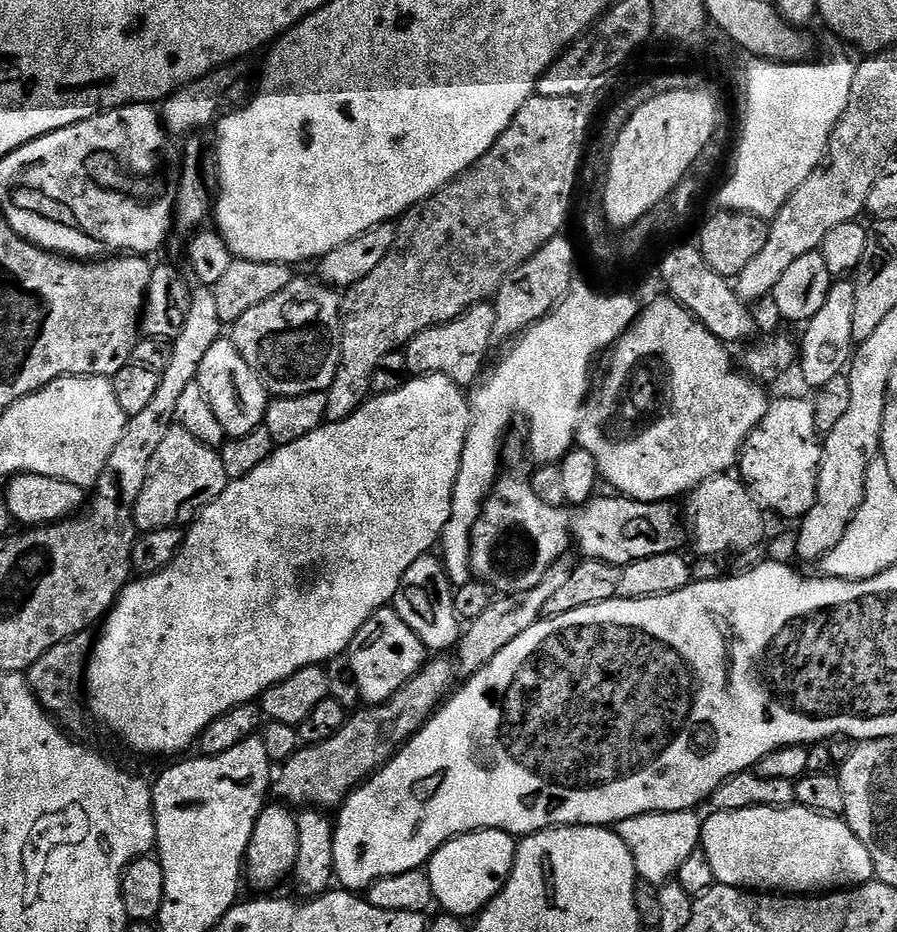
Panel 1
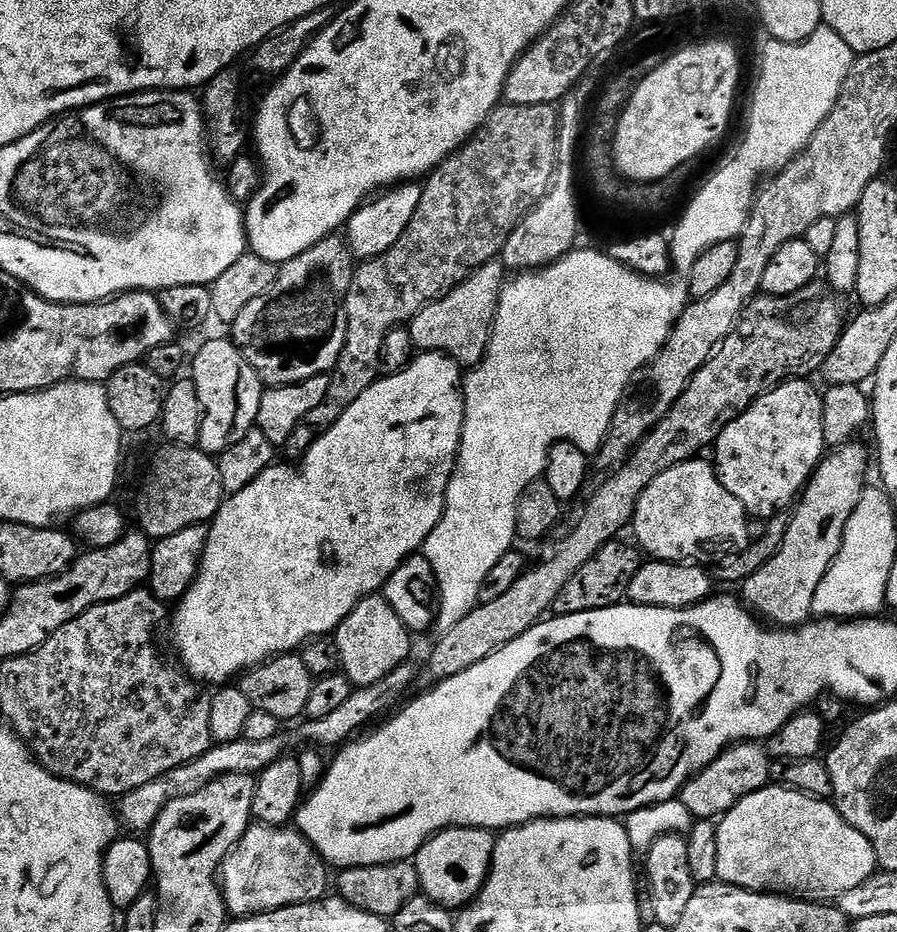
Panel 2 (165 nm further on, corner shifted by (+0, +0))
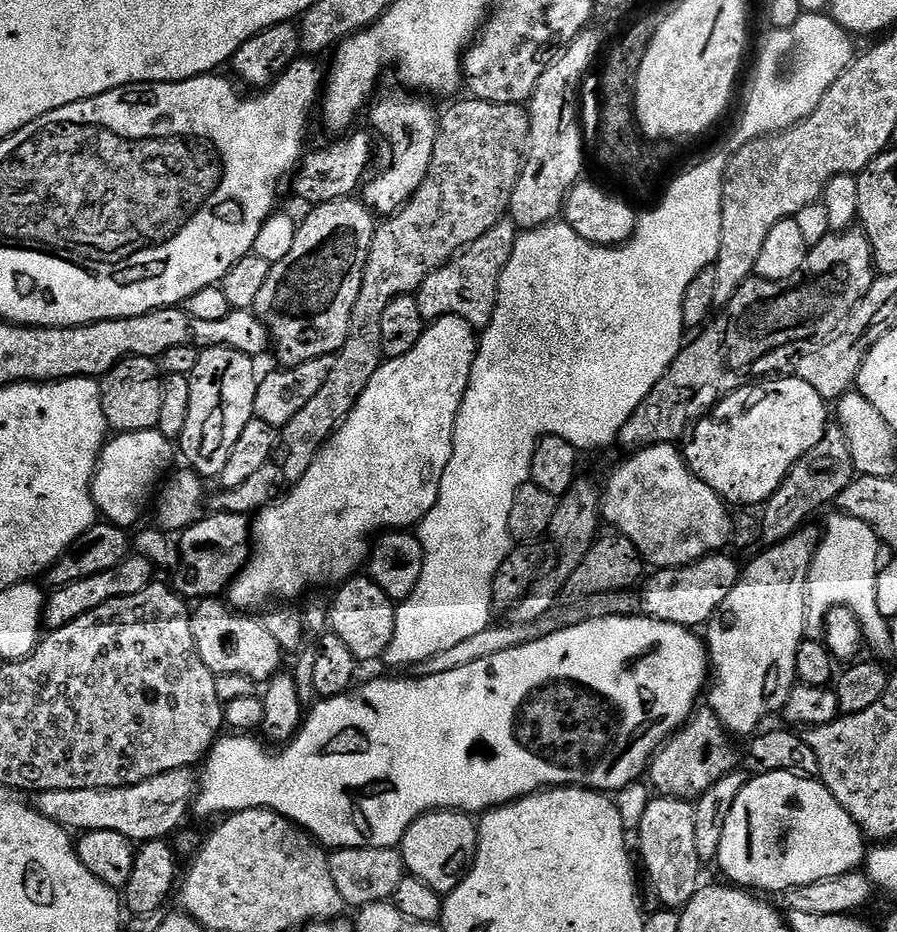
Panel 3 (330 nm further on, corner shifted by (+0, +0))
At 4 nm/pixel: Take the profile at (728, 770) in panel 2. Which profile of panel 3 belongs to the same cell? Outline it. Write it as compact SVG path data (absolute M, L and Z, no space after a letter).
M704 706L692 719L656 753L649 765L648 780L660 796L695 802L719 780L737 771L740 756L736 753L733 737L724 729L712 709Z

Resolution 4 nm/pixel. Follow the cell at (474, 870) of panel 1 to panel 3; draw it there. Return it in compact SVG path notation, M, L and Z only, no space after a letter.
M437 810L419 816L404 835L398 850L404 856L405 869L417 876L430 890L447 894L453 892L466 878L476 860L480 829L469 813Z

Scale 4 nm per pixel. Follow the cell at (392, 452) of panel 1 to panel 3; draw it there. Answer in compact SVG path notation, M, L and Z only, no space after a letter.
M444 316L440 320L431 321L425 327L422 338L418 338L418 346L414 346L414 350L410 350L410 354L402 354L402 358L394 358L393 360L385 359L381 363L380 369L374 374L374 378L370 378L362 398L358 398L352 413L336 429L332 439L320 449L320 453L314 458L310 470L306 470L306 474L292 487L287 495L269 504L267 508L260 509L255 517L252 524L254 547L250 553L251 559L249 559L248 565L241 570L239 576L232 581L226 592L227 599L233 609L256 610L252 608L260 607L260 609L263 609L265 605L272 602L267 602L267 600L272 600L275 596L281 596L284 599L281 601L292 602L295 601L292 600L295 596L302 595L307 588L320 588L323 584L339 586L344 581L351 580L365 567L370 555L370 541L373 537L385 530L415 529L420 521L426 518L426 514L430 514L430 510L434 510L434 506L440 497L442 474L446 474L446 466L452 457L452 439L456 429L456 419L464 401L466 386L470 382L470 370L474 366L477 347L477 329L472 328L465 320L457 316Z

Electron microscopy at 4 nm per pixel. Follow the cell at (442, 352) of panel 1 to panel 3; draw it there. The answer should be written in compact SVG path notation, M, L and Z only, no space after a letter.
M511 219L499 220L494 227L486 230L486 234L482 234L482 238L478 238L478 242L471 244L449 264L427 276L420 291L415 293L418 310L422 310L424 321L431 322L444 316L457 316L474 329L488 328L494 318L502 270L506 270L510 254L514 254L517 235L518 229Z

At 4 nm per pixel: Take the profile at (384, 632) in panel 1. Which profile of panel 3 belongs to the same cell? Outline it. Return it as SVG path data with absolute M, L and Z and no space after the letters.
M357 574L351 580L344 581L335 589L336 597L330 603L330 628L346 646L358 662L377 660L383 657L385 650L392 644L396 630L397 605L367 575Z

